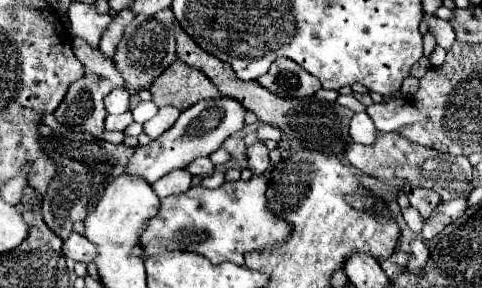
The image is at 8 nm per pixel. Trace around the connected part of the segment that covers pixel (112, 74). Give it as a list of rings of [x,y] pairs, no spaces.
[[[73,39],[73,51],[77,55],[77,59],[83,63],[85,67],[85,77],[75,81],[65,99],[61,101],[61,105],[57,107],[57,111],[53,113],[55,119],[73,129],[73,131],[79,131],[79,133],[89,133],[93,137],[103,137],[105,133],[105,127],[103,127],[103,121],[107,117],[107,111],[105,111],[105,105],[103,105],[103,99],[115,89],[115,87],[121,87],[123,85],[123,77],[119,77],[119,71],[115,69],[113,61],[107,59],[105,55],[99,53],[99,49],[93,49],[89,47],[85,41],[81,39]]]

